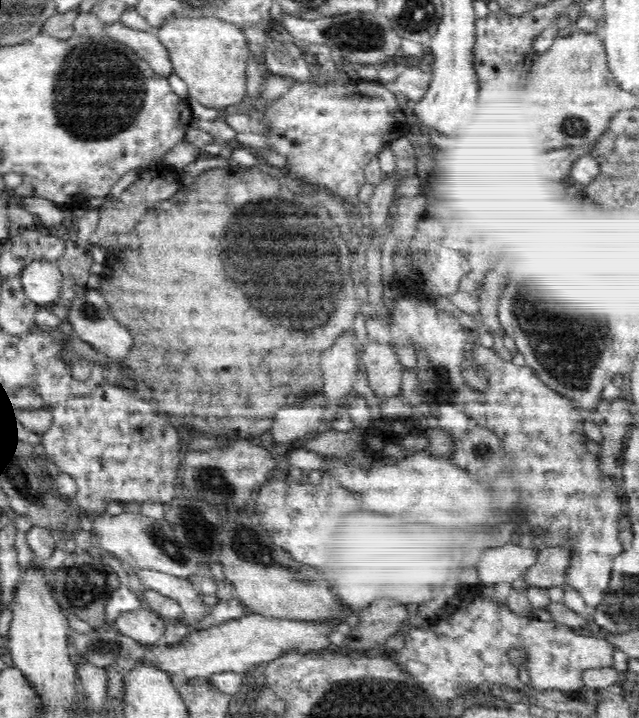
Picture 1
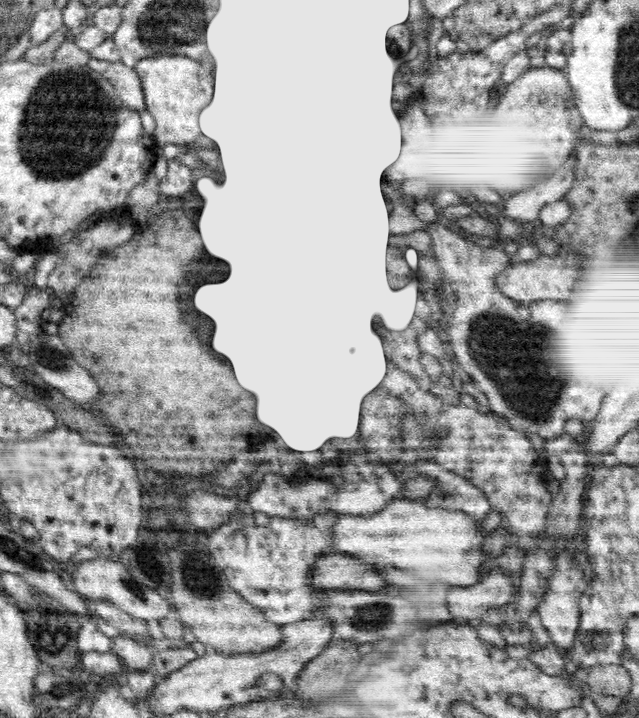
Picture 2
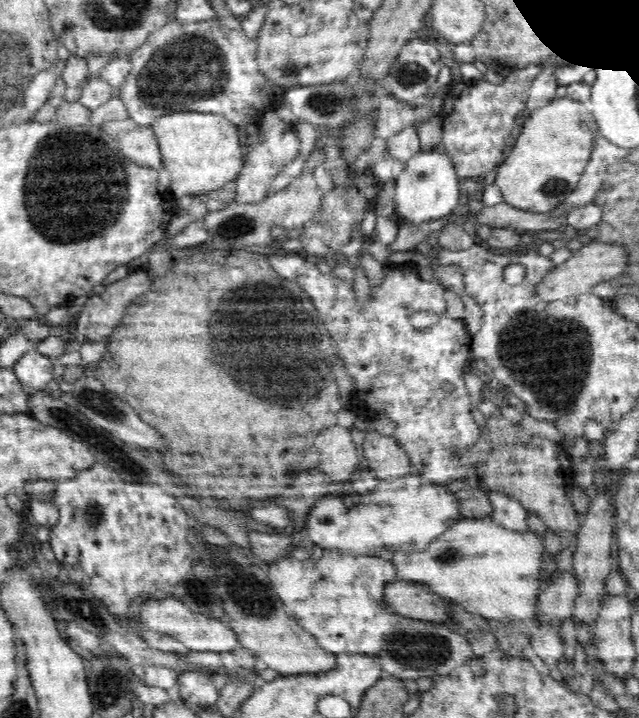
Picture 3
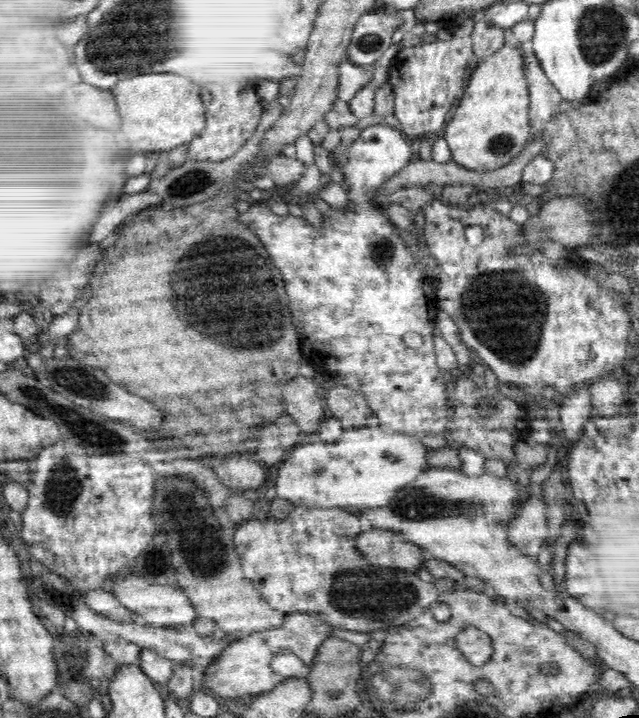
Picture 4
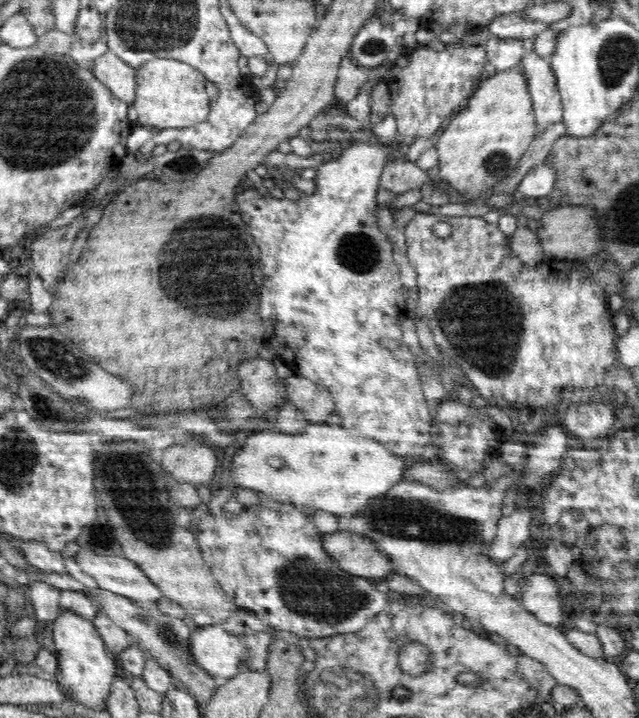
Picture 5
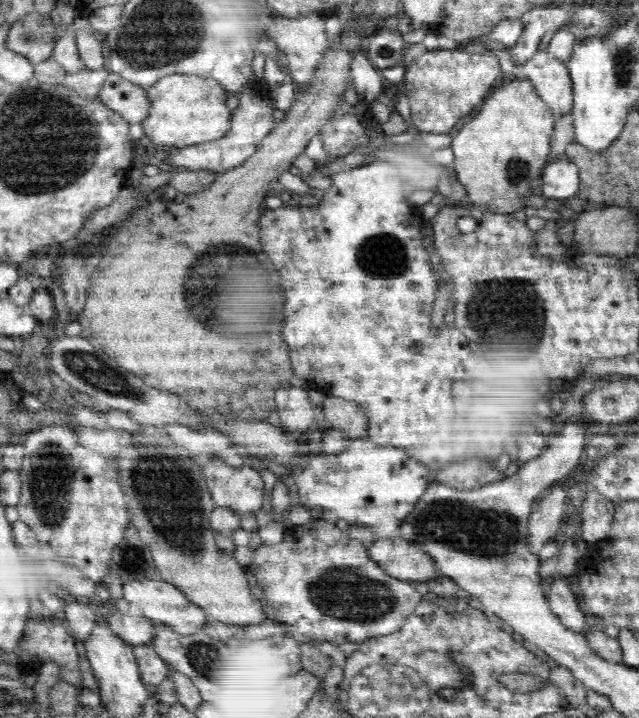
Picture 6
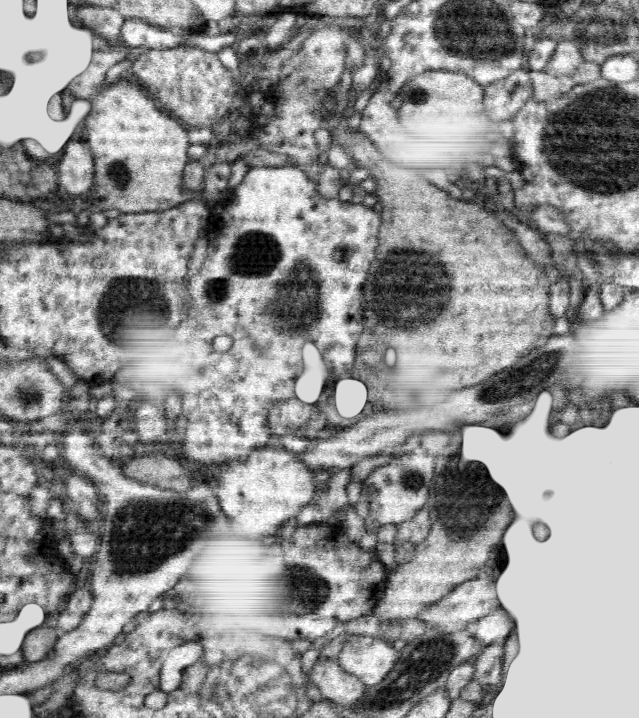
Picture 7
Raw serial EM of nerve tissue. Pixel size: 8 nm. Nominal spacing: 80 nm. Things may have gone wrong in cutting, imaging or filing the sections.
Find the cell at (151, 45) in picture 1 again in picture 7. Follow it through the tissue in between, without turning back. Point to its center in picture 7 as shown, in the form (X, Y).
(501, 100)

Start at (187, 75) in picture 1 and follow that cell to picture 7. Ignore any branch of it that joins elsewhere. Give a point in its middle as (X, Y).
(446, 108)

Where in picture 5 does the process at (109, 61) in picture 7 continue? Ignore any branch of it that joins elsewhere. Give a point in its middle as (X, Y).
(543, 89)

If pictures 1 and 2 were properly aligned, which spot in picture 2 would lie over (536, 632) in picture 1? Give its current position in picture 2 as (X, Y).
(504, 671)

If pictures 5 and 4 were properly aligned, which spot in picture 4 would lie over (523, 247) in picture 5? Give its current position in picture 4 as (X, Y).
(539, 232)

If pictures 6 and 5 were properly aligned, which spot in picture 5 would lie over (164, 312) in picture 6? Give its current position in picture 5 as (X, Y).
(140, 289)

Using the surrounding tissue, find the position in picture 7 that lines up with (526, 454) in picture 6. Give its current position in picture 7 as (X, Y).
(112, 454)

